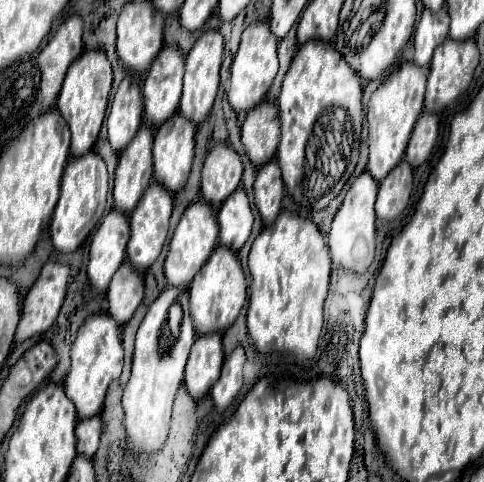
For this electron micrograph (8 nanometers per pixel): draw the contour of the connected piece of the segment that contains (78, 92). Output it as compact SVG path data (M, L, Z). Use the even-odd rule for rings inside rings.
M102 49L84 51L70 65L70 71L66 73L66 79L64 79L64 85L62 85L56 105L58 105L58 111L62 113L62 117L70 125L70 131L72 131L70 153L74 157L88 153L92 149L94 141L98 139L98 133L100 133L100 127L104 121L104 113L108 107L110 89L112 89L112 67L110 67L110 61Z

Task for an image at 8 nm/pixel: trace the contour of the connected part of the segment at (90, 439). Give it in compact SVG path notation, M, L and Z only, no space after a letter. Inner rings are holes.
M98 415L78 421L78 425L76 425L76 449L78 449L78 453L84 455L86 459L92 459L96 449L98 449L100 433L102 433L102 425L100 425Z

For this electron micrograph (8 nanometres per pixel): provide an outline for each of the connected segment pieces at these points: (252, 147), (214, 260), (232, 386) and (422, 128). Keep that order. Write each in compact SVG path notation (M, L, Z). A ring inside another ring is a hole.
M262 101L246 115L246 121L242 123L242 145L246 149L246 155L256 167L262 167L262 163L274 159L278 141L280 141L278 107L268 101Z
M218 245L206 265L190 283L190 315L198 335L206 333L224 333L238 317L244 301L246 301L246 277L242 273L240 261L228 247Z
M236 347L232 351L232 355L226 357L226 361L224 361L222 375L216 381L216 385L212 387L212 399L214 399L214 405L220 413L226 411L234 403L234 399L238 397L238 393L242 389L242 383L244 383L242 367L244 367L244 363L246 363L246 355L244 355L242 347Z
M422 113L414 127L414 135L410 137L410 143L406 149L406 161L412 167L422 165L430 157L436 139L438 139L438 115Z

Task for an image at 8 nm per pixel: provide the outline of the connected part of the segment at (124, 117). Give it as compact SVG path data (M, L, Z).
M124 79L114 95L108 115L108 137L114 151L122 151L134 139L142 123L142 93L136 83Z

